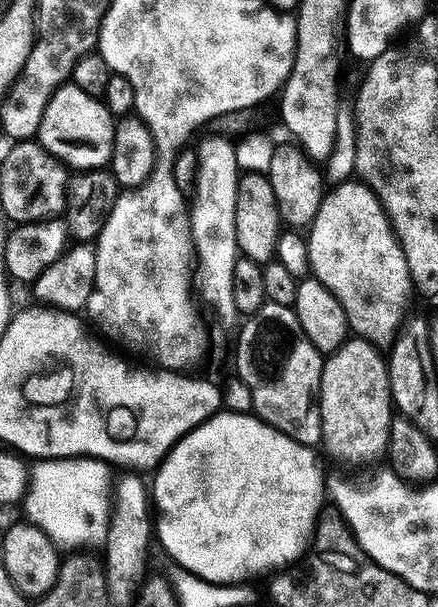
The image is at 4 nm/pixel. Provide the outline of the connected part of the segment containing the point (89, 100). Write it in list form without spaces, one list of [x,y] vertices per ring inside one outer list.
[[[73,83],[62,84],[49,98],[37,139],[43,149],[71,170],[103,168],[111,163],[116,117],[97,96],[85,94]]]

